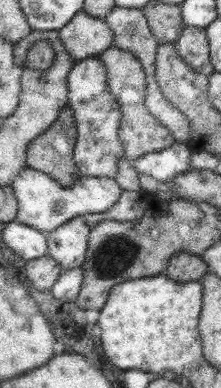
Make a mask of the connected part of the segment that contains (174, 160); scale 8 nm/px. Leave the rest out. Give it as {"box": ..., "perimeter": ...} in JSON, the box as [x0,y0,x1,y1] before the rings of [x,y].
{"box":[131,141,191,187],"perimeter":[[[175,141],[167,148],[136,157],[131,165],[136,173],[144,173],[164,187],[172,177],[191,169],[188,160],[191,152],[188,144]]]}

